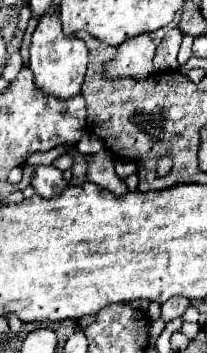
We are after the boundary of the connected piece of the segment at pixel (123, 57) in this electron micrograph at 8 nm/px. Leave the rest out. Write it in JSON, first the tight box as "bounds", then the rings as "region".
{"bounds":[105,34,155,78],"region":[[[139,34],[117,48],[115,58],[105,66],[105,76],[131,76],[147,78],[151,70],[151,58],[155,56],[153,34]]]}

